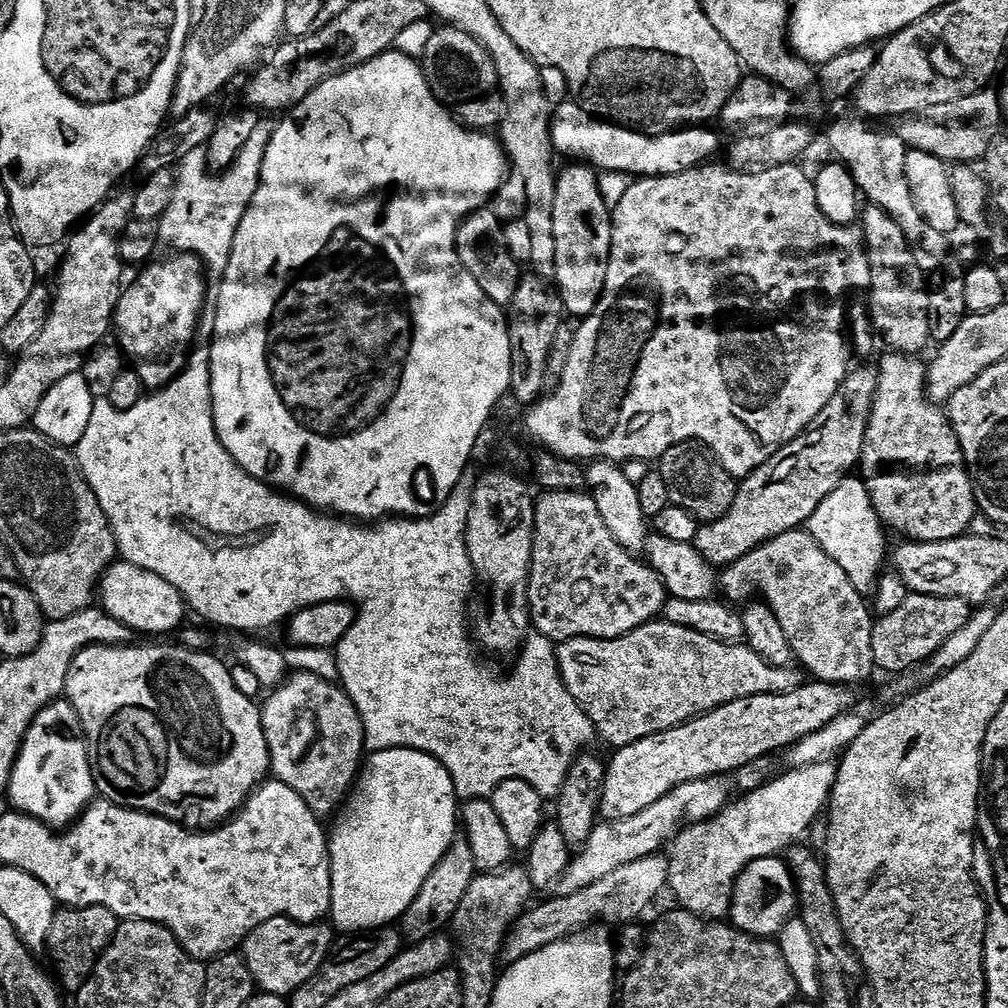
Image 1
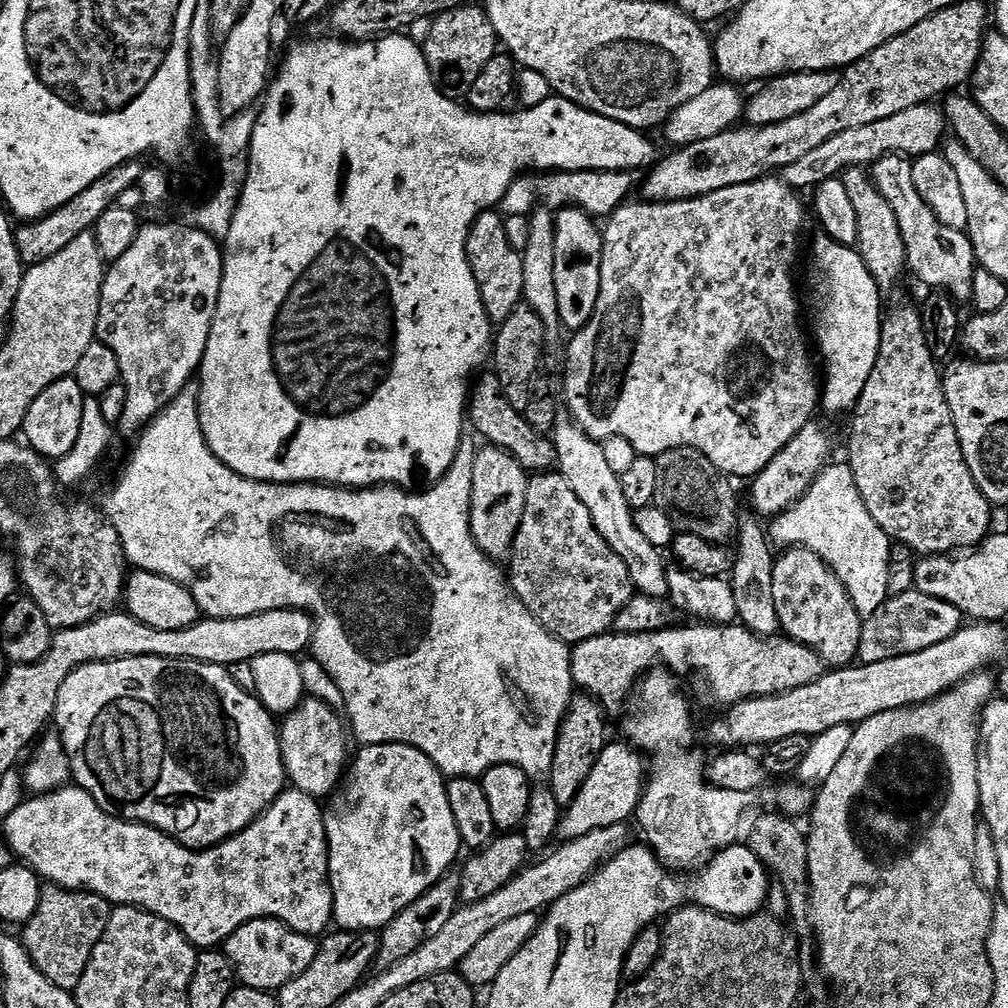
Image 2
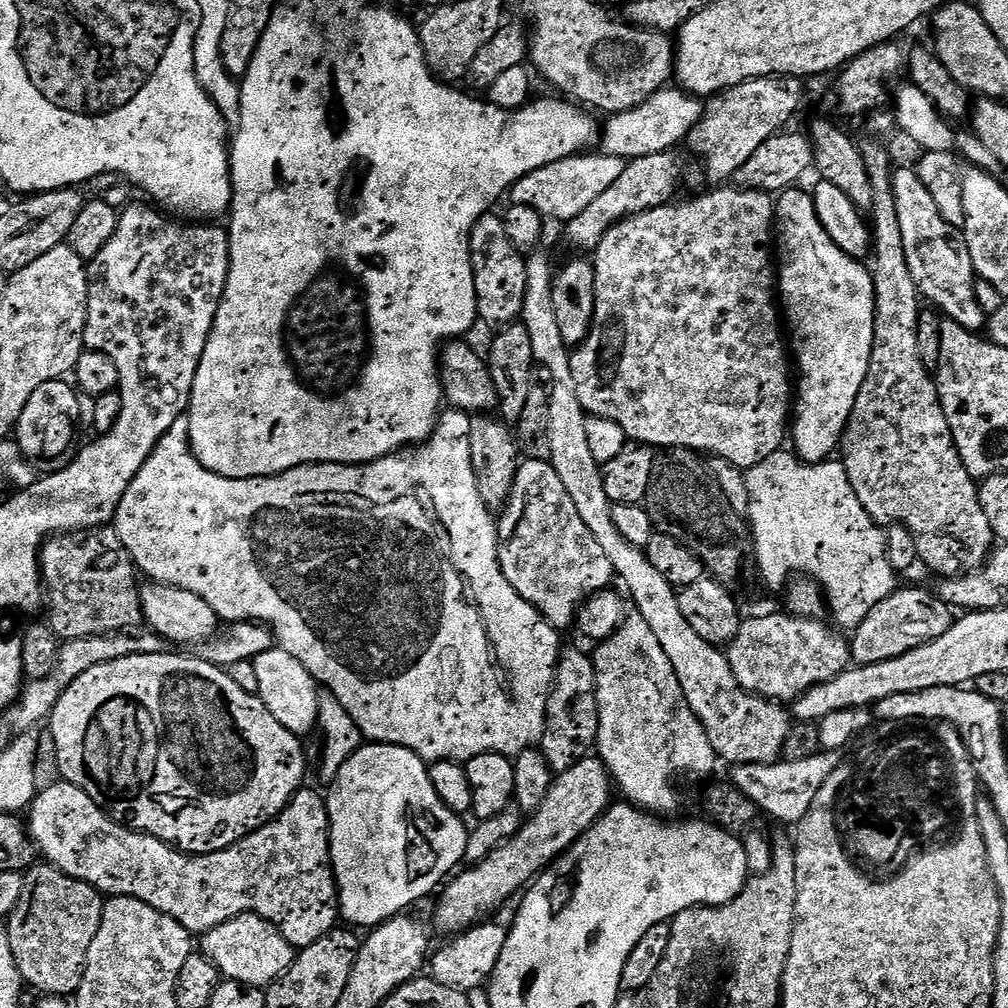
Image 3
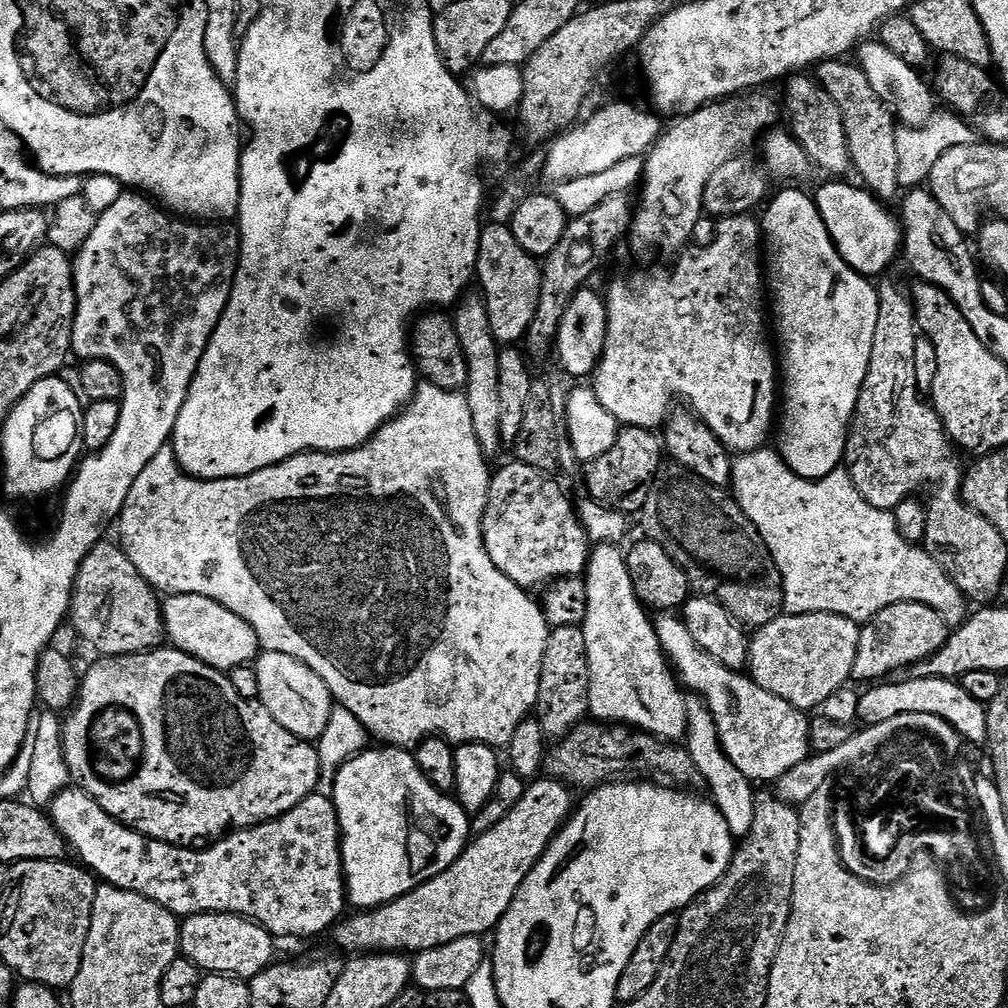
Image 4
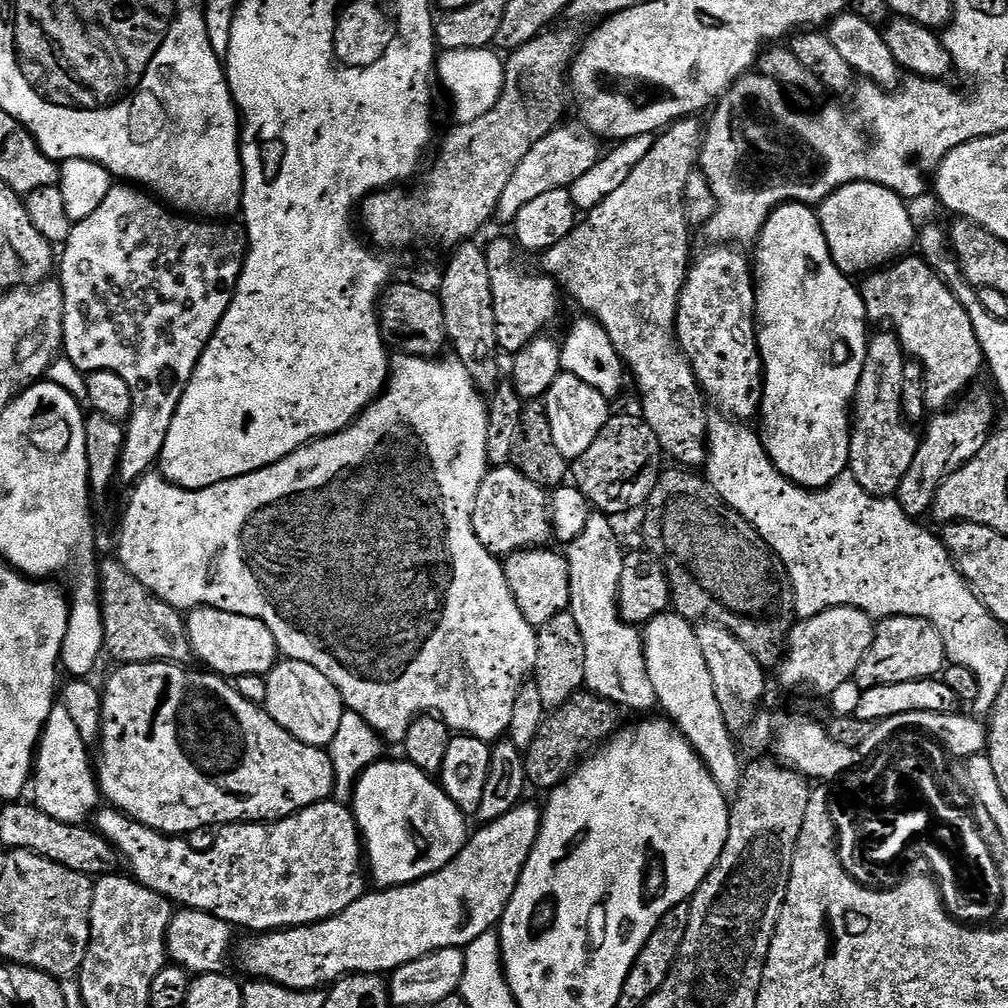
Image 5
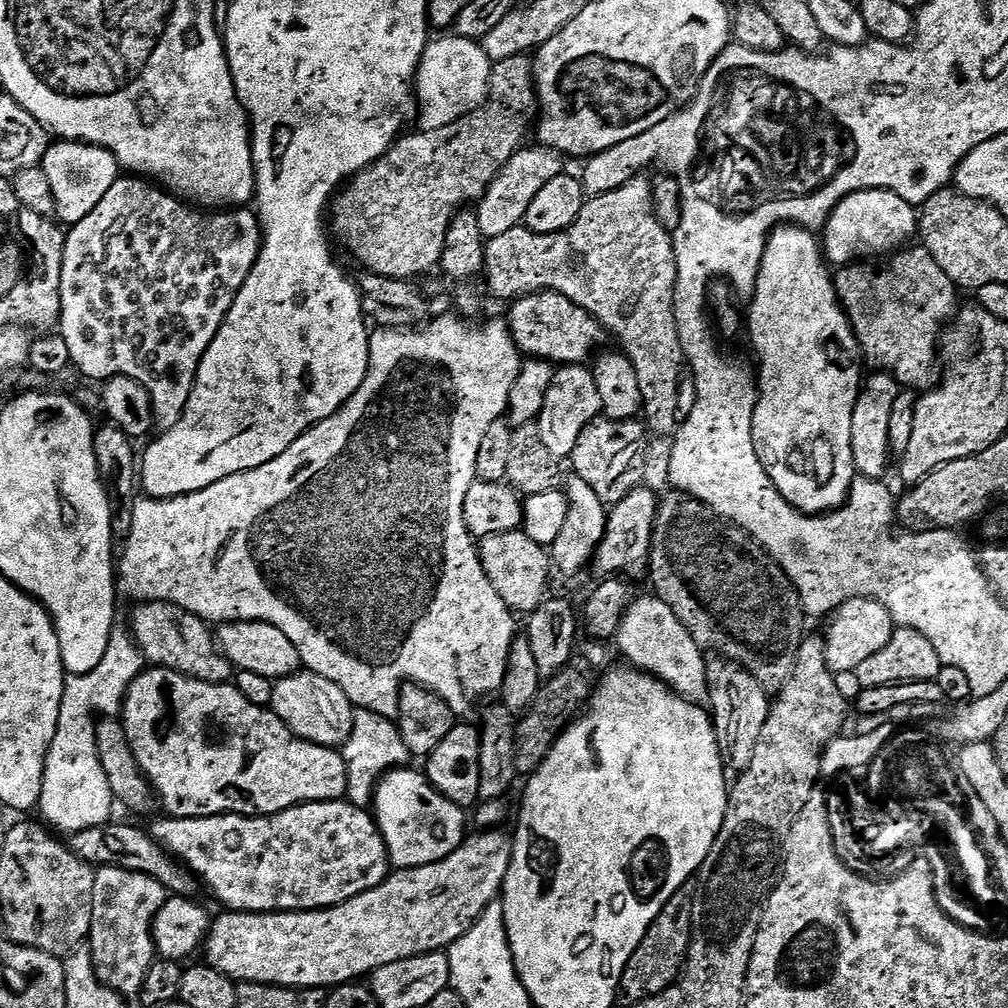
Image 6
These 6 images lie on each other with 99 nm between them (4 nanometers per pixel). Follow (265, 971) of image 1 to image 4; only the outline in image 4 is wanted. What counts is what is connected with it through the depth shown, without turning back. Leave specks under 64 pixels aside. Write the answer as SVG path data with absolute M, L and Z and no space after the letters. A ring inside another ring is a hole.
M200 912L197 916L189 916L186 922L179 925L178 939L183 959L197 964L201 973L238 976L241 980L249 982L273 963L275 956L272 955L276 952L277 944L272 933L267 932L261 924L257 924L256 921L250 920L246 916L235 916L233 912Z

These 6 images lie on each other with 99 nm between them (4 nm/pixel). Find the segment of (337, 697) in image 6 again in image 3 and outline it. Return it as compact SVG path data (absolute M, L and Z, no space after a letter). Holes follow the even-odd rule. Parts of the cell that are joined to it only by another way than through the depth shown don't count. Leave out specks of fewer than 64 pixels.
M279 646L252 661L252 665L258 674L258 695L266 710L270 710L270 714L295 736L303 737L311 728L313 731L320 718L321 693L306 666Z

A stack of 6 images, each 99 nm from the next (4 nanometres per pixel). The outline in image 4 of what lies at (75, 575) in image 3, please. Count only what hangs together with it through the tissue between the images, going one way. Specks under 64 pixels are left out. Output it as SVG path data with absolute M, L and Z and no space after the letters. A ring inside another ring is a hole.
M101 542L88 552L88 557L82 562L80 573L76 575L76 584L72 588L72 607L70 609L70 624L76 627L76 632L88 644L93 644L101 653L101 657L133 656L139 652L151 652L153 648L165 643L164 609L161 597L156 589L151 588L138 574L134 562L124 552L119 543Z

